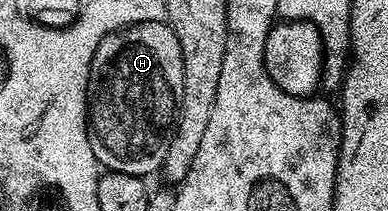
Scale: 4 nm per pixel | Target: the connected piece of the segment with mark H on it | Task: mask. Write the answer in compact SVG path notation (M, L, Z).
M166 21L126 26L116 34L106 34L101 44L97 44L97 52L91 61L87 135L93 144L93 156L97 156L104 171L116 170L140 176L148 176L154 170L155 173L162 171L165 152L169 152L179 119L182 79L181 44L177 44L177 36Z

